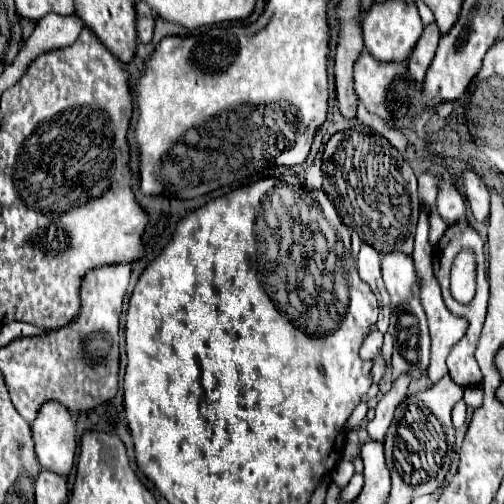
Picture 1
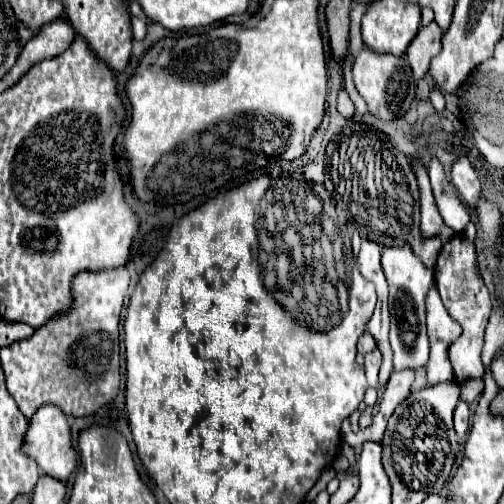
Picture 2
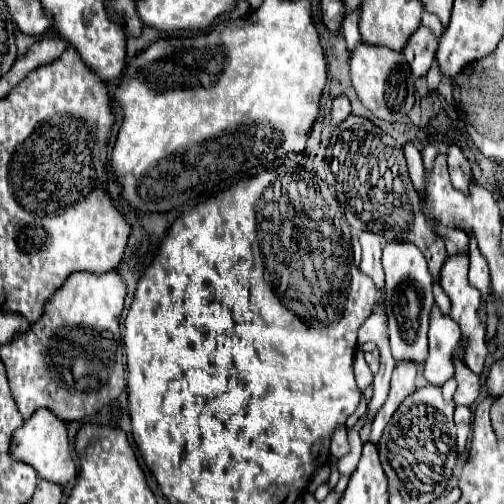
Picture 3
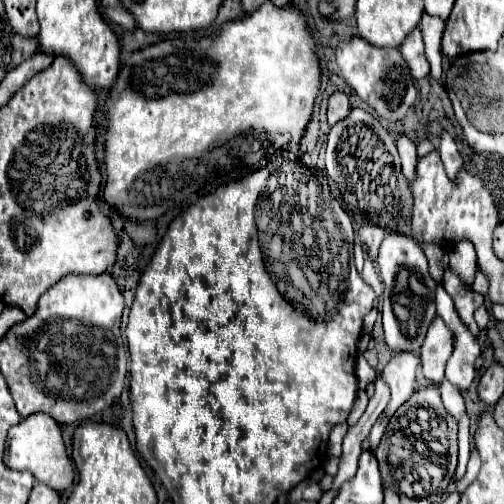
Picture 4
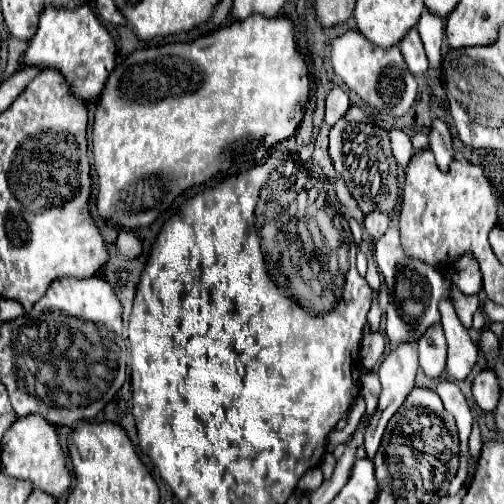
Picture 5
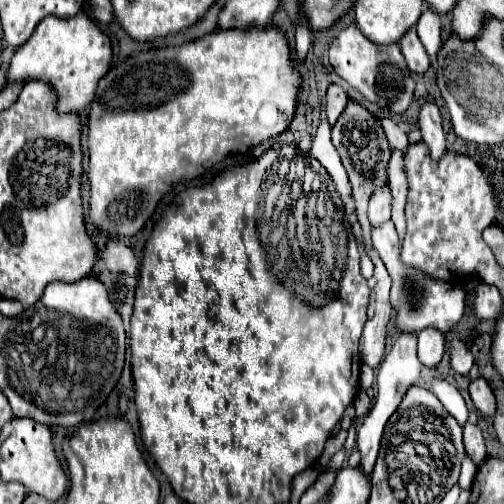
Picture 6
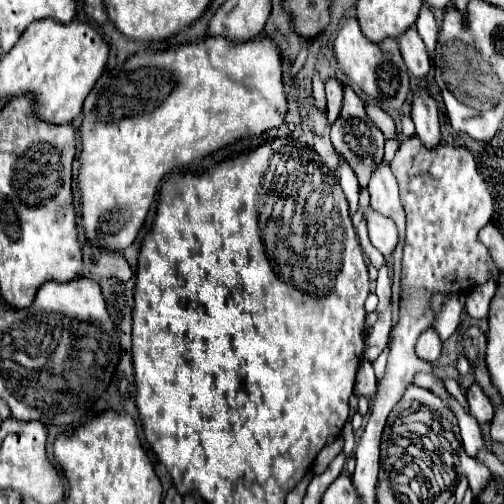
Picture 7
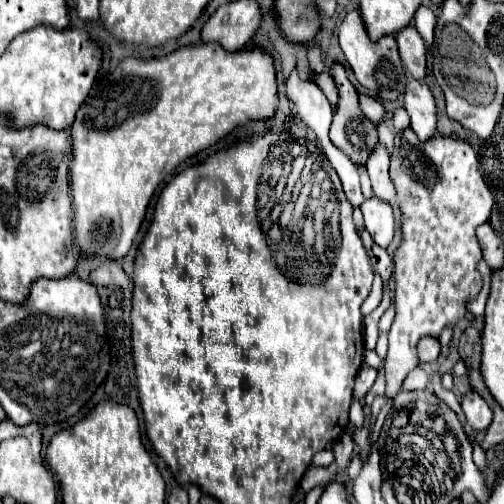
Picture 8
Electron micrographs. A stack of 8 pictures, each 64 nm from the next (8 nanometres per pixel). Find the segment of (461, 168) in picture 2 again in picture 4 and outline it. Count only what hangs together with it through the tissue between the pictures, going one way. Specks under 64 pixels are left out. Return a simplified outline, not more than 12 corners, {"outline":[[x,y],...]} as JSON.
{"outline":[[446,130],[438,136],[436,152],[450,180],[456,178],[462,156]]}

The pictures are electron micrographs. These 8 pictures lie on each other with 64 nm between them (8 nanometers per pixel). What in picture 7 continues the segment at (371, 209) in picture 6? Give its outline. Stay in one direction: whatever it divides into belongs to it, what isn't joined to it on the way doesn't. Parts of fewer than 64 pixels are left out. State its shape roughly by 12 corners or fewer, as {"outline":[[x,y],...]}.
{"outline":[[386,162],[374,168],[370,206],[394,220],[405,239],[405,213]]}

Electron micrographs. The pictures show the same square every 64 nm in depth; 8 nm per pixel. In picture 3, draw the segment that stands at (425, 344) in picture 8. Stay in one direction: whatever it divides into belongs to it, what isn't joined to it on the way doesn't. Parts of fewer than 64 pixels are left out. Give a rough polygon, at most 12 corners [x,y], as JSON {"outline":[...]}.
{"outline":[[436,306],[430,314],[424,376],[442,386],[452,378],[458,324]]}

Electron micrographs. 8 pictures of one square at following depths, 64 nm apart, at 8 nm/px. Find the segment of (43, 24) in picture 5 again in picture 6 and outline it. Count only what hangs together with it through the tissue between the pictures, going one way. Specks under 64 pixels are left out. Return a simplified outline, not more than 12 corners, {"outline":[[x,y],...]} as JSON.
{"outline":[[86,14],[48,16],[14,52],[6,86],[44,80],[82,112],[110,38]]}

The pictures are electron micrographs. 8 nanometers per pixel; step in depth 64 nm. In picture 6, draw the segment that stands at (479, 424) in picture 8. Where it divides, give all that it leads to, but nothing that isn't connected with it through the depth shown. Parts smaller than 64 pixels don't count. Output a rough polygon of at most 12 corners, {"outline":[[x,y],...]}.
{"outline":[[476,378],[468,392],[482,418],[494,416],[496,400],[484,378]]}

